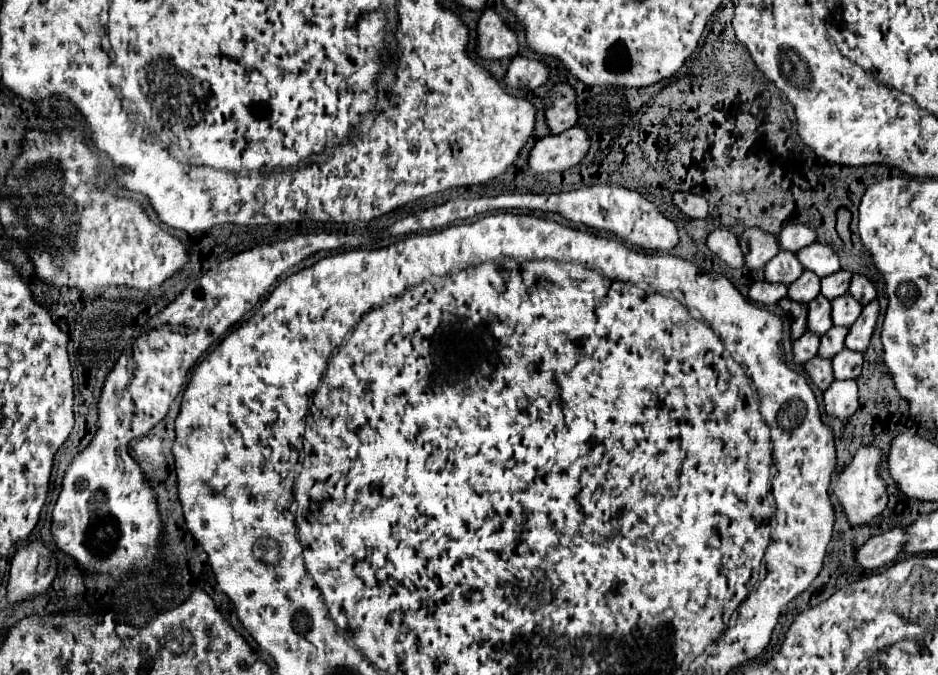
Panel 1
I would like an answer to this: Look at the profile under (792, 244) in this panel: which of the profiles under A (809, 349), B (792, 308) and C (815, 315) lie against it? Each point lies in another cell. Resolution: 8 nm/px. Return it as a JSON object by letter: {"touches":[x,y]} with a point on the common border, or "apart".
{"A":"apart","B":"apart","C":"apart"}

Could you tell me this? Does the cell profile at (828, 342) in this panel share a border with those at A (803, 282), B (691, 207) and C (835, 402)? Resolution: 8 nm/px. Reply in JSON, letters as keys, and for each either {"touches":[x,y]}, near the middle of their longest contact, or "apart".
{"A":"apart","B":"apart","C":"apart"}

